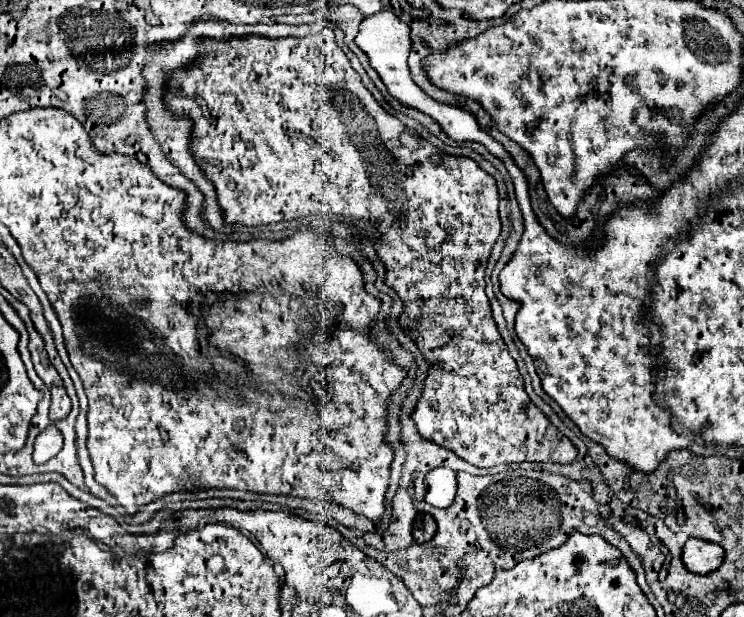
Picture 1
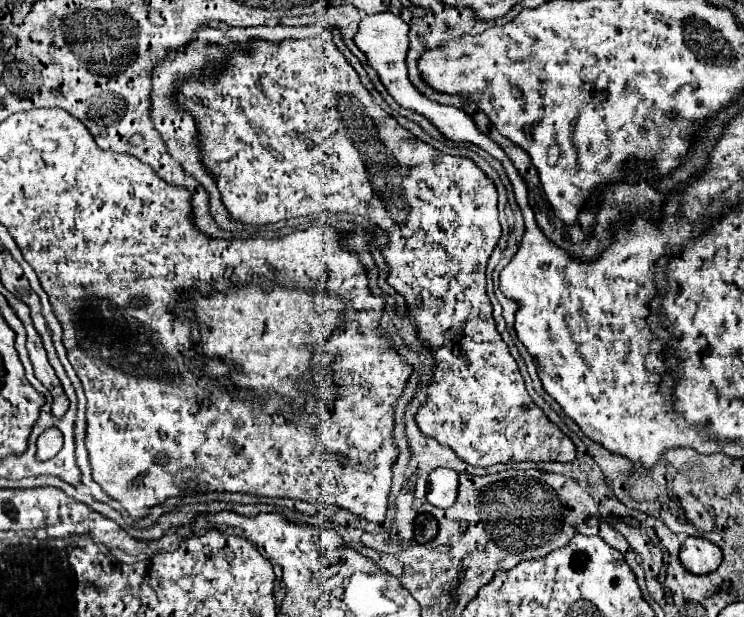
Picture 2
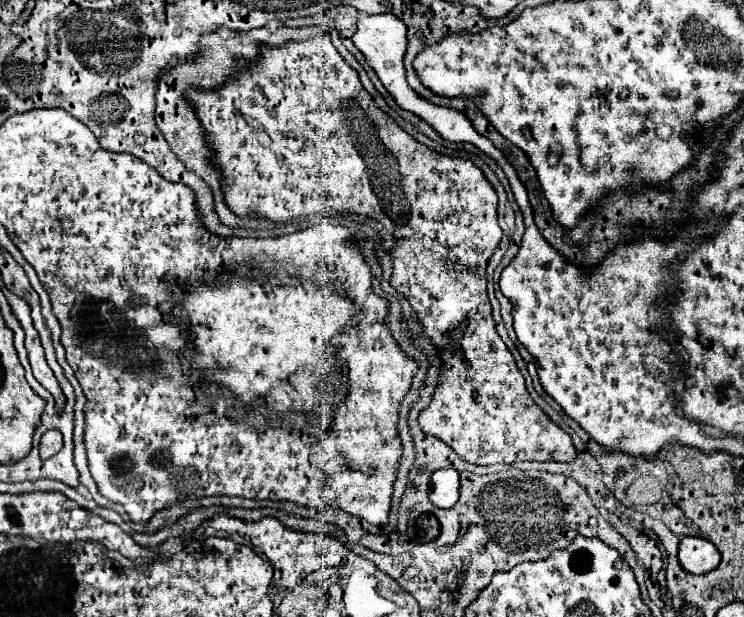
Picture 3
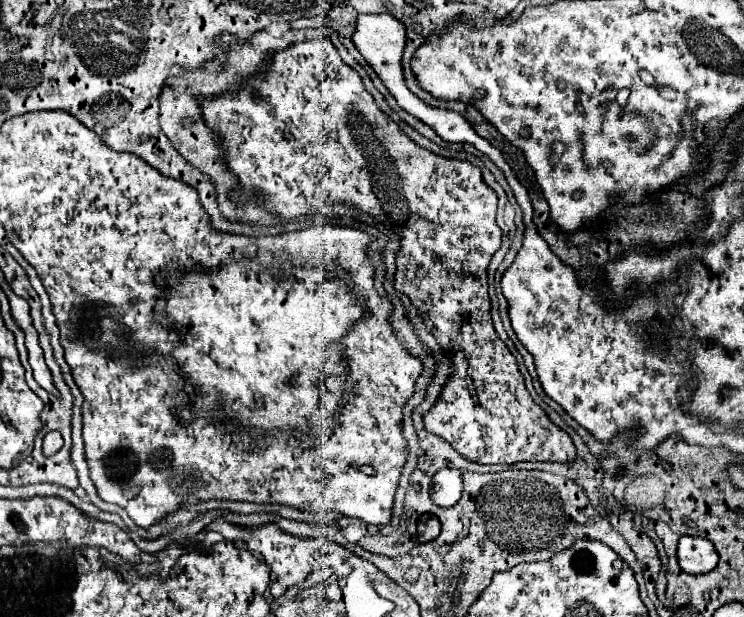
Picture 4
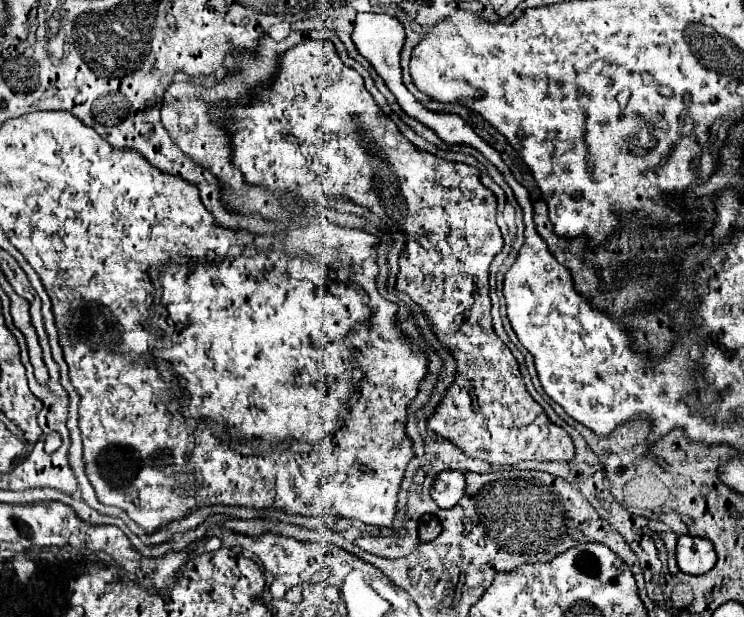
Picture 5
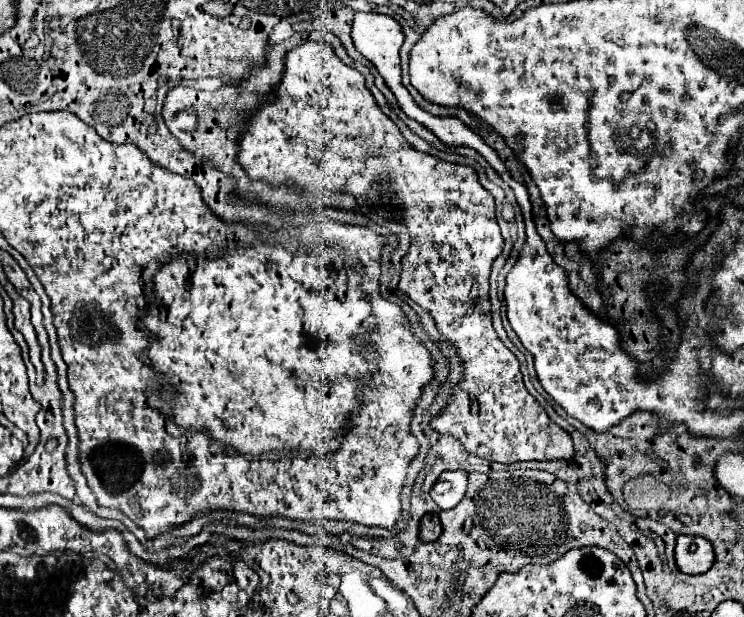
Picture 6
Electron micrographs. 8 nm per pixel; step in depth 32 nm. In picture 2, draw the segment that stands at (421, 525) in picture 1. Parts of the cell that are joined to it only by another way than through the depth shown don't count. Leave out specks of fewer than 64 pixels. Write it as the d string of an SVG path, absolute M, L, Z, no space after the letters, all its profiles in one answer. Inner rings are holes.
M420 514L414 522L416 542L428 542L438 534L438 522L432 514Z

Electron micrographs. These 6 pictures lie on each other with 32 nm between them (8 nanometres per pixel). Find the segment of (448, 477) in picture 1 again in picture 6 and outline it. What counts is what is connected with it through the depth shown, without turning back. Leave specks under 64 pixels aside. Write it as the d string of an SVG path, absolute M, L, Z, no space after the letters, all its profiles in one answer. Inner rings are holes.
M464 470L442 472L430 496L442 510L452 510L464 498L466 488L468 488L468 474Z

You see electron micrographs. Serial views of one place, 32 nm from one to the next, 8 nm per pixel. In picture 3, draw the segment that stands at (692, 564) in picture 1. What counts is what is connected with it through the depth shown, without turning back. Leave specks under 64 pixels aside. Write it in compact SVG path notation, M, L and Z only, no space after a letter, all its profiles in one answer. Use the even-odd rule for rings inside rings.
M684 536L678 548L680 566L690 574L706 574L718 568L720 552L706 538Z

